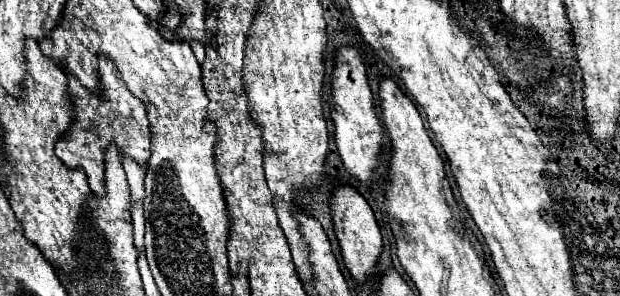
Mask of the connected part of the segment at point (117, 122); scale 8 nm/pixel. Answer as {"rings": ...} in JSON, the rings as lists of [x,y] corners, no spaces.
{"rings":[[[99,59],[99,75],[101,75],[101,97],[83,89],[77,79],[69,77],[69,91],[75,97],[75,121],[67,135],[63,135],[63,143],[55,147],[55,153],[61,161],[71,169],[85,171],[89,179],[89,187],[97,197],[103,197],[105,185],[105,153],[109,145],[115,145],[123,157],[135,159],[141,167],[147,169],[147,159],[151,157],[151,125],[147,121],[147,109],[141,99],[137,99],[121,81],[119,71],[113,67],[109,59]]]}

